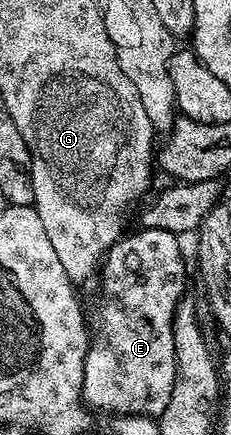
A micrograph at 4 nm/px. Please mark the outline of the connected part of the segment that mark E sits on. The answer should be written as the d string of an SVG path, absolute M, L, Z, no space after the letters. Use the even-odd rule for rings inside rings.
M143 227L132 233L124 234L122 239L108 249L101 264L101 279L103 275L103 300L99 303L99 319L103 322L103 343L92 342L85 357L85 373L83 374L83 402L92 412L115 411L124 415L145 415L157 417L165 413L165 405L169 405L169 396L173 393L175 380L175 350L173 349L173 317L179 304L184 298L183 285L187 281L187 267L183 264L183 251L179 248L180 236L173 231L160 227Z

